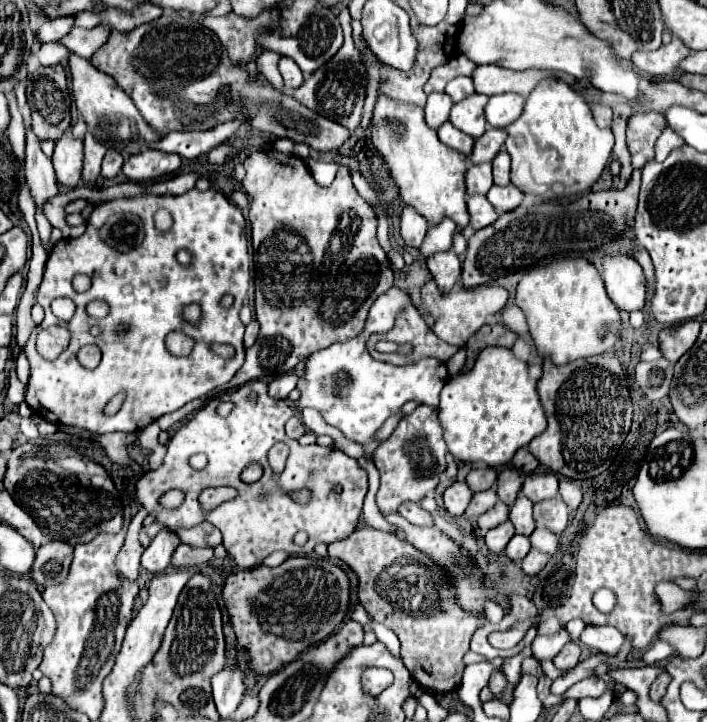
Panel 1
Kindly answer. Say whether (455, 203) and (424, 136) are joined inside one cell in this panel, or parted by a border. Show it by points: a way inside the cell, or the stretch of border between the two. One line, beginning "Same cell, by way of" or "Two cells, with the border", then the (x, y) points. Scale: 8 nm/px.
Same cell, by way of (447, 203)

